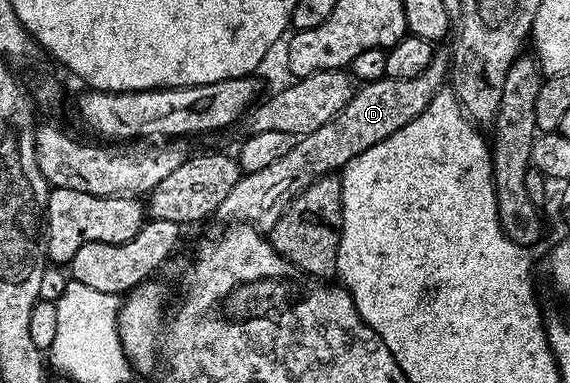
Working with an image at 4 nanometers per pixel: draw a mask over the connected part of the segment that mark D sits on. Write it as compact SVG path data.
M438 52L428 68L420 72L420 76L408 76L408 80L385 77L359 85L352 100L348 100L342 111L328 120L328 124L316 128L316 132L301 135L293 148L280 156L280 160L268 164L268 168L243 174L236 188L224 196L224 204L220 204L217 217L230 218L226 220L249 224L256 230L269 232L293 198L308 188L308 184L323 174L341 171L357 154L372 148L372 144L380 144L380 140L388 140L392 132L400 132L404 124L416 120L416 116L420 116L420 112L424 112L424 108L432 102L432 96L436 96L447 85L451 65L451 59Z

